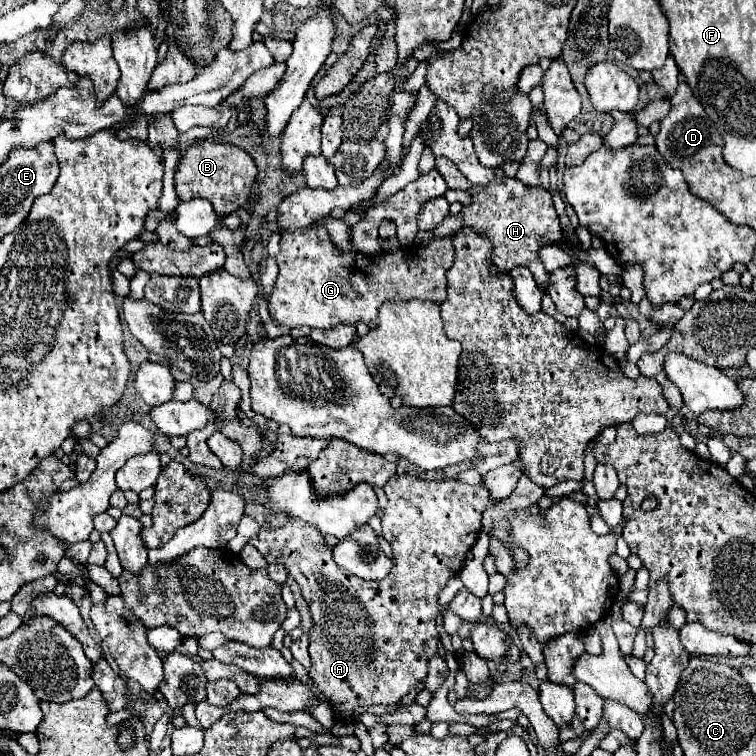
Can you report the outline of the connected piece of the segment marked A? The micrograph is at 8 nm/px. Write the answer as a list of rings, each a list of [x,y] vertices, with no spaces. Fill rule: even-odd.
[[[333,438],[331,446],[325,448],[325,454],[321,454],[321,458],[317,458],[307,470],[319,498],[345,494],[361,482],[384,486],[389,506],[385,508],[381,522],[383,536],[393,548],[393,570],[383,580],[369,582],[347,574],[335,564],[333,548],[325,542],[325,534],[309,522],[289,516],[281,528],[261,528],[259,534],[253,536],[253,546],[269,564],[283,564],[289,576],[299,584],[305,602],[309,602],[309,612],[315,624],[309,630],[309,654],[313,662],[309,676],[313,684],[323,690],[333,710],[337,710],[337,720],[341,722],[351,722],[353,710],[361,706],[393,706],[397,704],[397,698],[403,698],[415,684],[425,680],[427,664],[437,654],[439,646],[435,624],[439,616],[439,592],[445,588],[447,580],[461,572],[465,554],[481,532],[481,516],[493,504],[485,486],[469,486],[459,480],[431,482],[411,476],[393,476],[395,466],[395,462],[387,462],[383,456],[367,456],[367,450],[351,446],[351,442],[345,442],[343,438]]]

